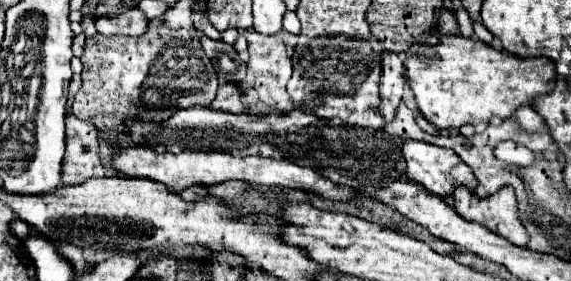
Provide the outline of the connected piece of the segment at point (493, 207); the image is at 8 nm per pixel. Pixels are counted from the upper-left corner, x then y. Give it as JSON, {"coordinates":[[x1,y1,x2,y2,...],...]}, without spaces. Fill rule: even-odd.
{"coordinates":[[458,186,452,198,456,212,460,212,460,216,464,216,466,220,478,222,492,232,498,232,512,244,526,246,528,232,520,224,516,196,510,186,502,186,498,192,484,198,464,186]]}

